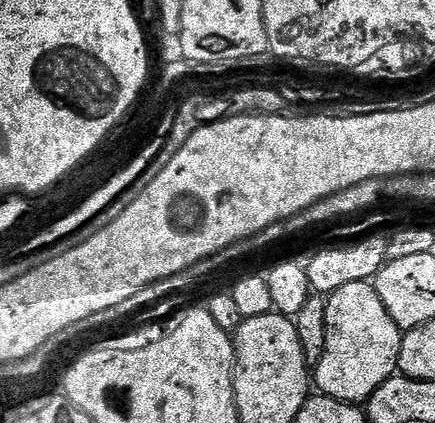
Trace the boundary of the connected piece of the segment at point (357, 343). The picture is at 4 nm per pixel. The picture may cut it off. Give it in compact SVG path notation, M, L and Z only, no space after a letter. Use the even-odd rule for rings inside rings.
M371 282L342 285L332 295L327 296L326 305L326 349L322 361L314 364L314 383L321 392L331 399L340 399L343 403L363 404L377 391L391 375L397 374L400 365L400 341L402 332L398 324L390 317L386 305L378 297Z

